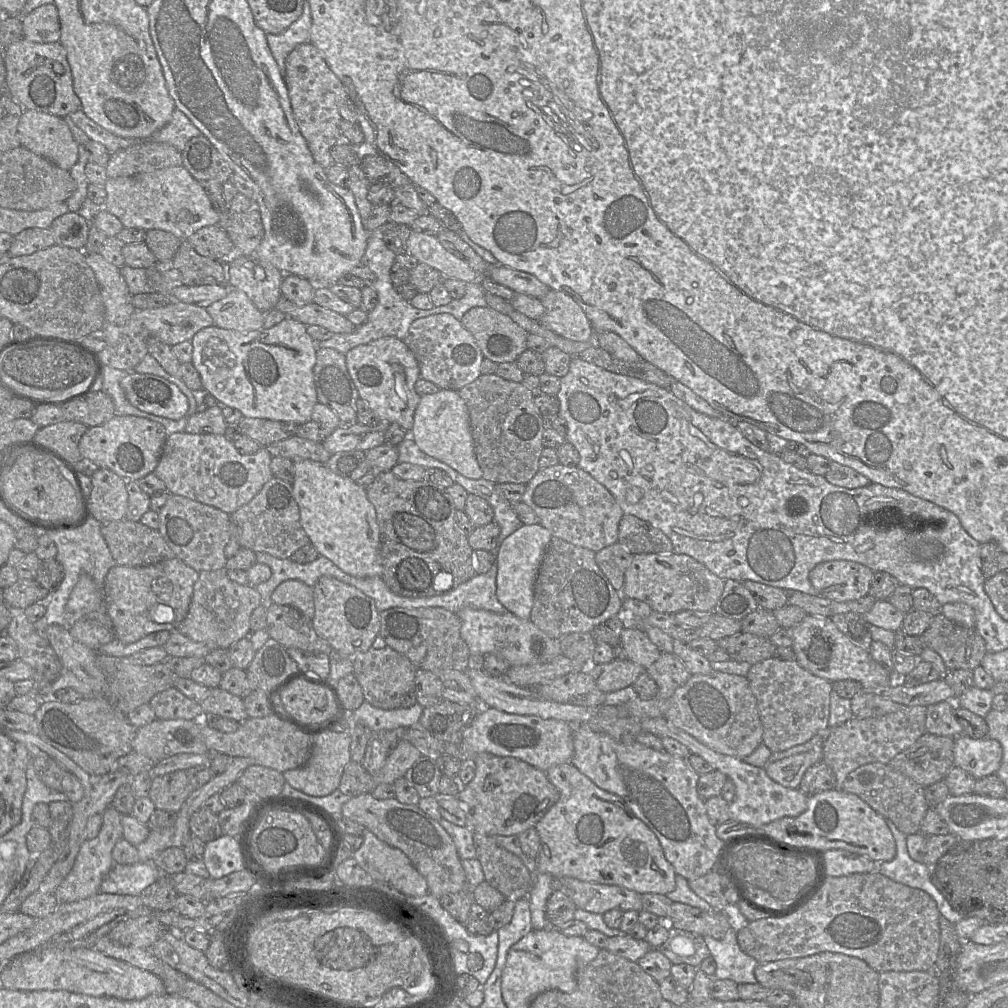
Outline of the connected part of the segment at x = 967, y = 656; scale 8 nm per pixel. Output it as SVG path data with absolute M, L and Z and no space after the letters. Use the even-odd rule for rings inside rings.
M942 613L933 617L921 639L942 657L948 670L974 670L987 653L985 640L975 628L957 624Z

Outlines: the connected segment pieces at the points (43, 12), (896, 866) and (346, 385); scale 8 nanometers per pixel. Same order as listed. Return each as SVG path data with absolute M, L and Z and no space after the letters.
M55 3L37 7L22 18L23 38L35 43L60 41L60 21Z
M885 819L896 843L896 855L893 860L882 862L876 871L903 885L920 889L929 894L935 901L942 917L952 924L962 920L962 916L954 911L945 897L931 882L931 867L913 860L907 850L906 836L890 820Z
M317 348L313 369L318 402L332 409L342 426L357 423L356 402L360 398L349 375L345 354Z

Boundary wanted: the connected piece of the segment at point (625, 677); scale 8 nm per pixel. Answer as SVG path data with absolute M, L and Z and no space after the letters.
M618 660L607 664L591 664L580 672L587 672L604 693L611 693L634 684L646 669L630 660Z

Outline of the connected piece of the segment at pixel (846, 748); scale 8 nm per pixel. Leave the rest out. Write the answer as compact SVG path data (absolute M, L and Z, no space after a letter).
M907 706L899 711L875 718L852 717L845 723L831 728L828 738L822 745L824 761L833 771L836 777L836 787L833 790L842 790L843 783L849 773L860 766L870 763L889 764L899 753L911 747L926 731L926 711L924 706Z

